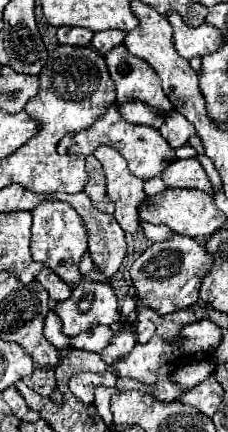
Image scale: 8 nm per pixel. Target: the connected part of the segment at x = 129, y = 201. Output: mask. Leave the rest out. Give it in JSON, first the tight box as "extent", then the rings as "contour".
{"extent":[94,147,146,233],"contour":[[[98,147],[94,157],[102,163],[106,171],[106,189],[108,197],[116,203],[114,217],[126,233],[136,233],[140,227],[138,205],[146,199],[144,181],[128,171],[126,159],[110,147]]]}

